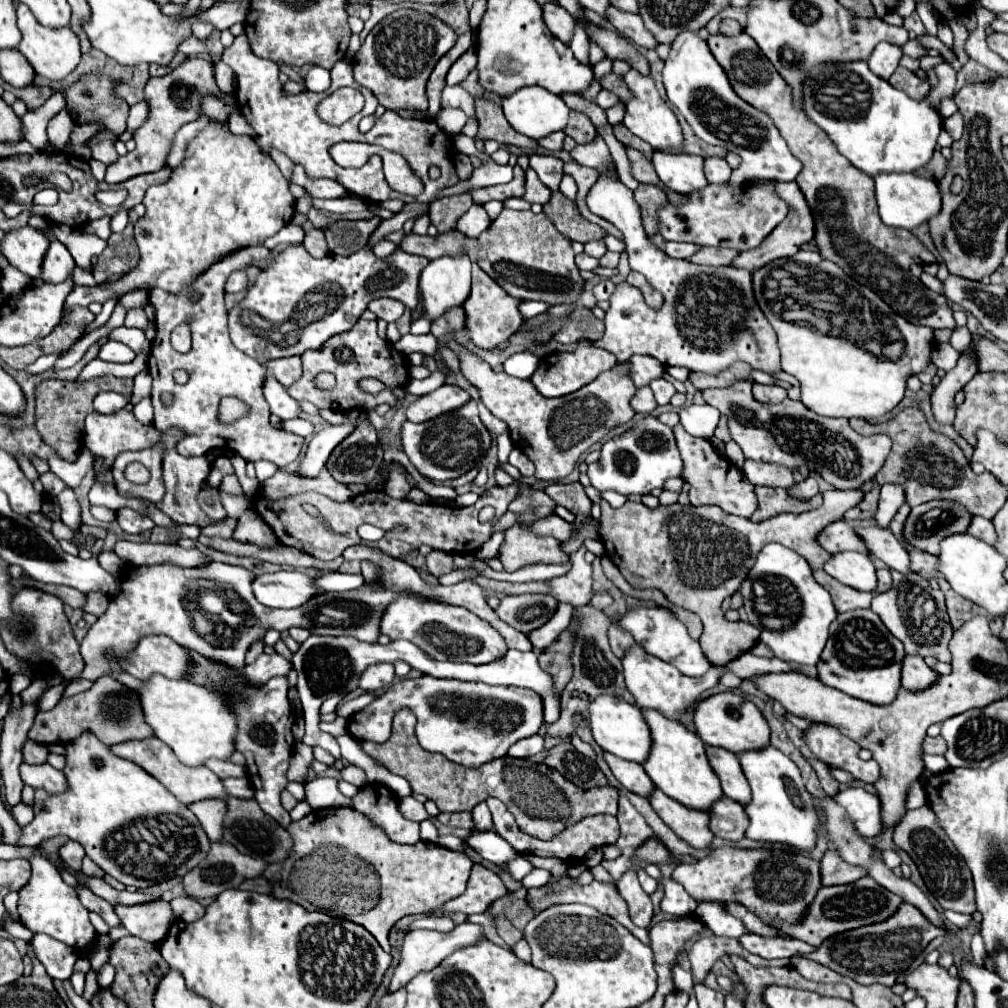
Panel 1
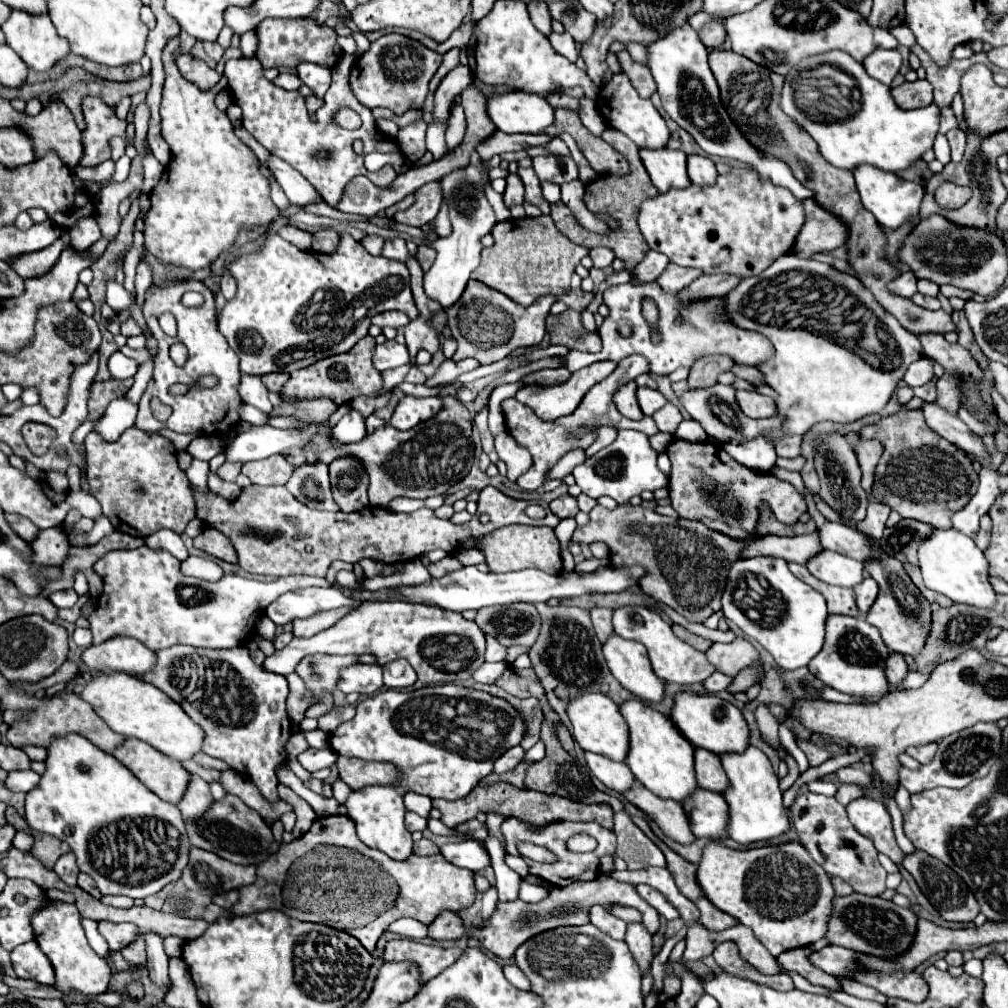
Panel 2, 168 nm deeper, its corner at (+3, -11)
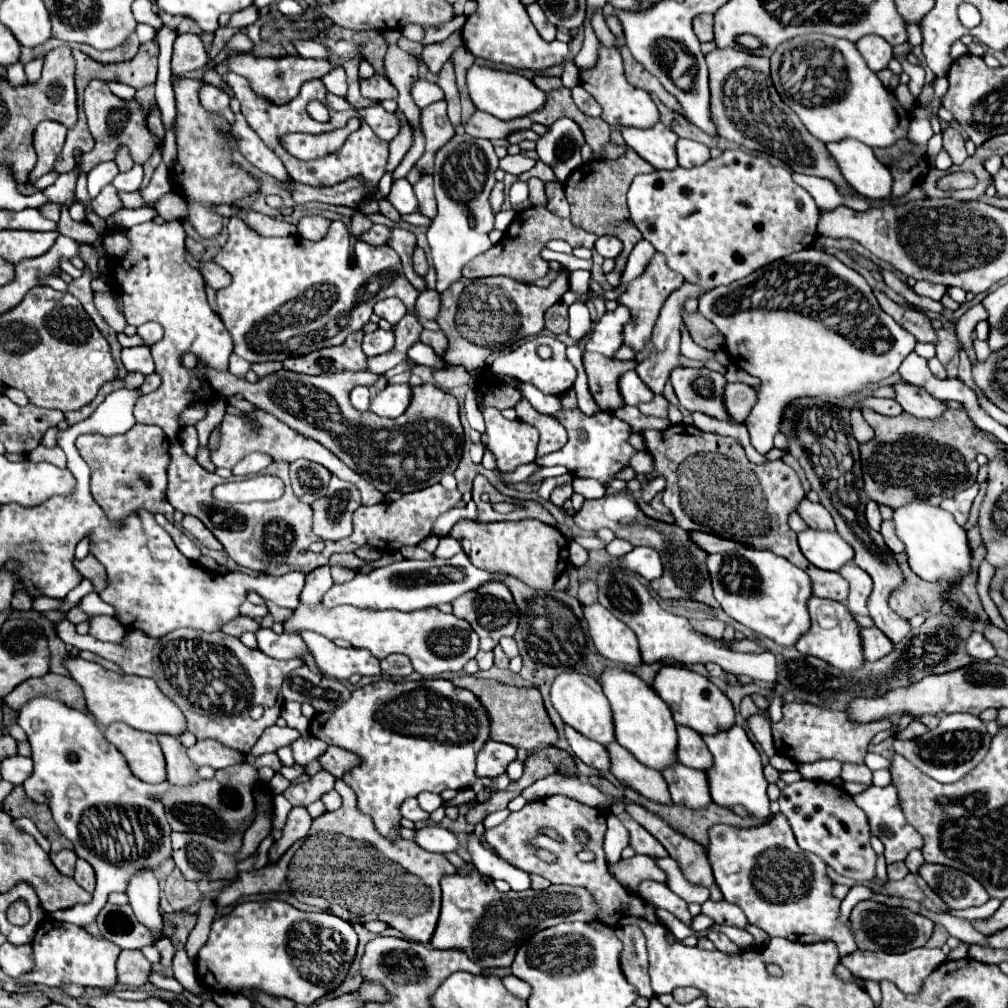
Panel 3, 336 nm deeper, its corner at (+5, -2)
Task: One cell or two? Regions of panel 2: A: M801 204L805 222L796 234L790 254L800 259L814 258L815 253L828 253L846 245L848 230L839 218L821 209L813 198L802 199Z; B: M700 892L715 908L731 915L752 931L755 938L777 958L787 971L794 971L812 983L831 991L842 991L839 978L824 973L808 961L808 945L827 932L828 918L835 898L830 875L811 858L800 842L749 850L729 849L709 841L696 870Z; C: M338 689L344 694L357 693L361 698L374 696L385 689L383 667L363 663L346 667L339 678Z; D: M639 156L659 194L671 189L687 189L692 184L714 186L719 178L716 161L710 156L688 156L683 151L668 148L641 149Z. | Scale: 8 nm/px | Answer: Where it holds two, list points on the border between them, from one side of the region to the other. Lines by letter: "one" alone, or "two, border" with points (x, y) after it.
A: one
B: two, border (806, 947), (800, 946), (783, 950), (776, 957)
C: one
D: two, border (688, 156), (686, 158), (686, 171), (691, 184)

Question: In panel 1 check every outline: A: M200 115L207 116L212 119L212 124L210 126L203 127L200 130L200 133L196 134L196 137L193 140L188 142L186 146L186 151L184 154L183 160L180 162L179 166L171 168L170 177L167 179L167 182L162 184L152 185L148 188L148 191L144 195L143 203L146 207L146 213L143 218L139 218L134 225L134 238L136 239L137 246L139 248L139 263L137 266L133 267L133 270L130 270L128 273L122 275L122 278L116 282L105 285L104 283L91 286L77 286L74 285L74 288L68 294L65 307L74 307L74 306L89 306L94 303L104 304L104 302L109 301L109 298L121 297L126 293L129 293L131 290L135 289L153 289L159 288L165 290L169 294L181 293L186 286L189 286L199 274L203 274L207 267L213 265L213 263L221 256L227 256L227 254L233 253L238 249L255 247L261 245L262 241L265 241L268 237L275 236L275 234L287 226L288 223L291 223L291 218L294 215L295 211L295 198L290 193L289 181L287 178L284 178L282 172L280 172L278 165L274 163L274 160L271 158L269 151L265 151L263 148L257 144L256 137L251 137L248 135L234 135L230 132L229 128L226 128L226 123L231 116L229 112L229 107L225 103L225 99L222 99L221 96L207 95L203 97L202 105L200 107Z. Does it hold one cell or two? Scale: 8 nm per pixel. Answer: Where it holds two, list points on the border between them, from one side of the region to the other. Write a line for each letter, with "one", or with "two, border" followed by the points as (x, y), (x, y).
A: one

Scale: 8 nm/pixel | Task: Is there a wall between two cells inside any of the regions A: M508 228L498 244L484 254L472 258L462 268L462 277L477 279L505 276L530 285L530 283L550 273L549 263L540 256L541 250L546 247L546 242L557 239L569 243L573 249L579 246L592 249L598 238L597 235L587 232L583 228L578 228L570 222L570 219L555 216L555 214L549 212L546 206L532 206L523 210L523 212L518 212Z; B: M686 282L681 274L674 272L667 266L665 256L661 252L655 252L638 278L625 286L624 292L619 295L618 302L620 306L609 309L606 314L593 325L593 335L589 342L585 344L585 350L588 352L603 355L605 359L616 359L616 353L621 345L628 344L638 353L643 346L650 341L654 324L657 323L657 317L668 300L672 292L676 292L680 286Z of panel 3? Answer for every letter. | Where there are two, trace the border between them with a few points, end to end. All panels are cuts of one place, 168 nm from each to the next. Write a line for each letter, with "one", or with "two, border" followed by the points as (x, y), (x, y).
A: one
B: two, border (620, 305), (630, 314), (630, 318), (624, 324), (621, 333), (624, 342)

